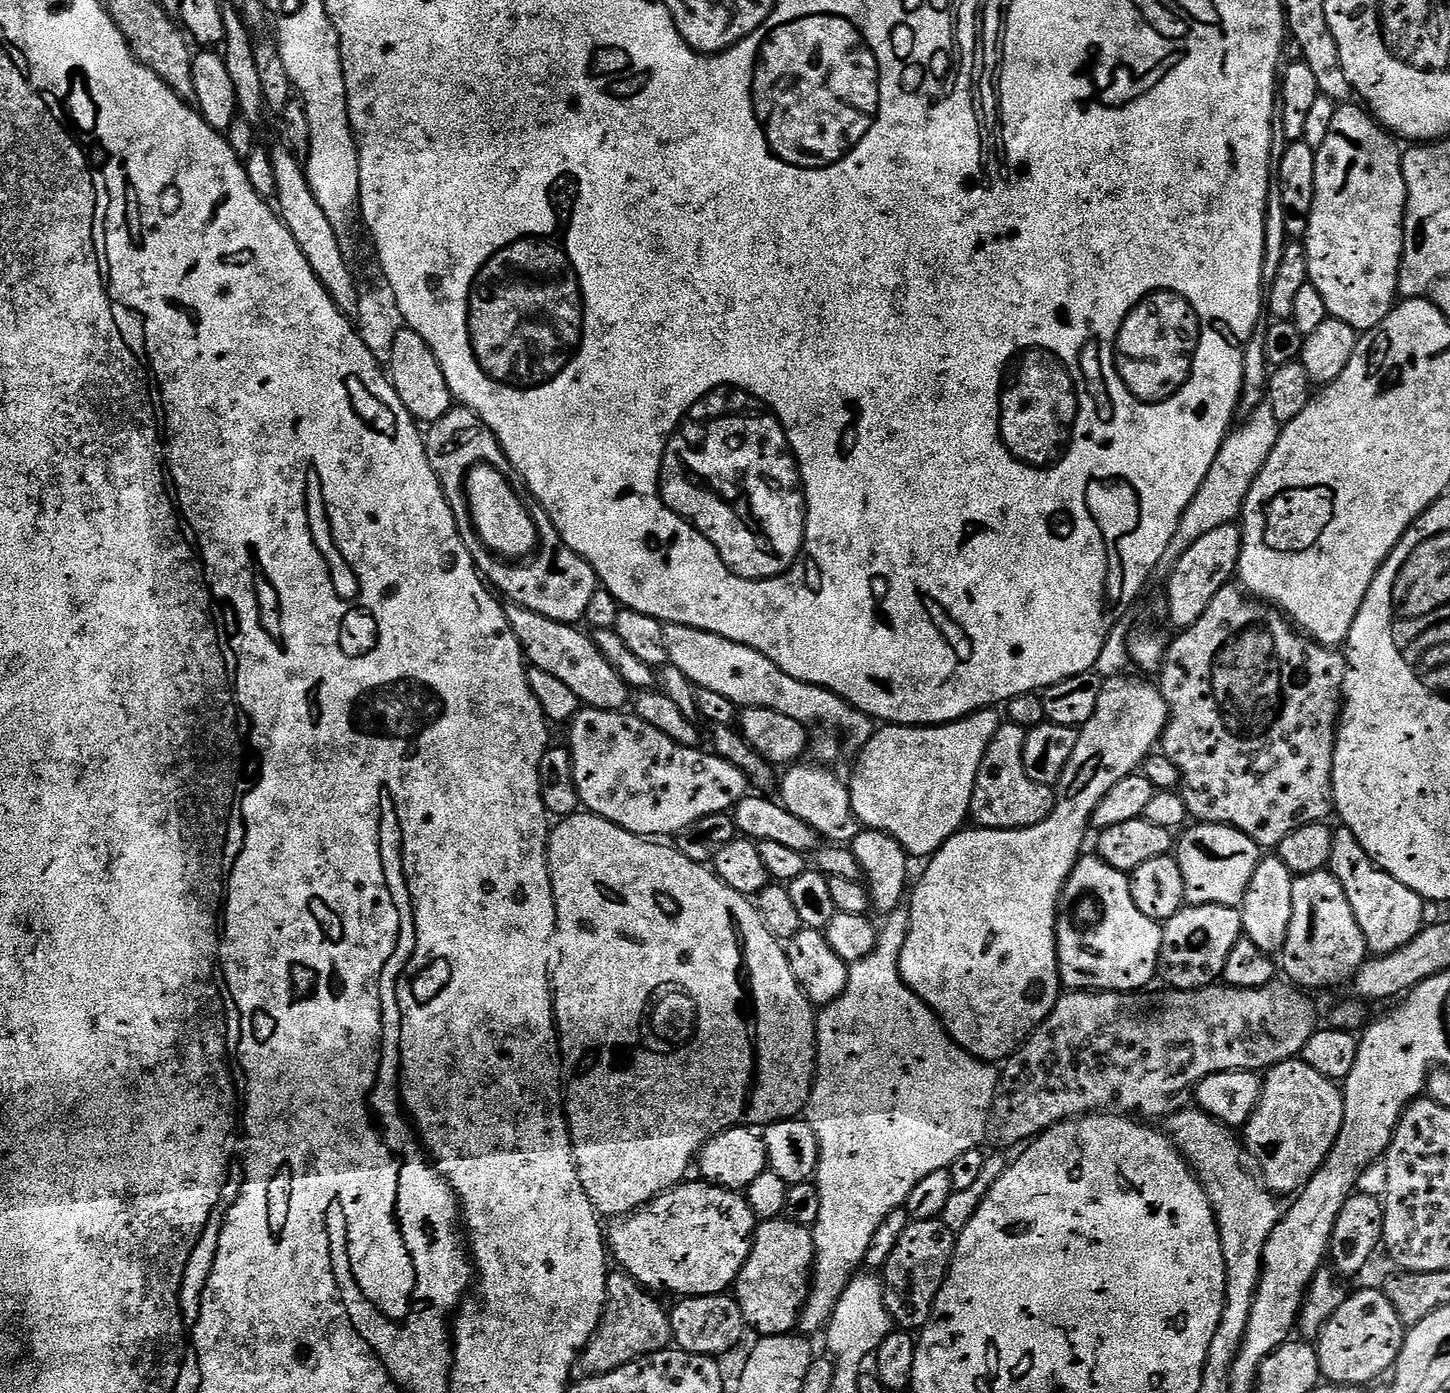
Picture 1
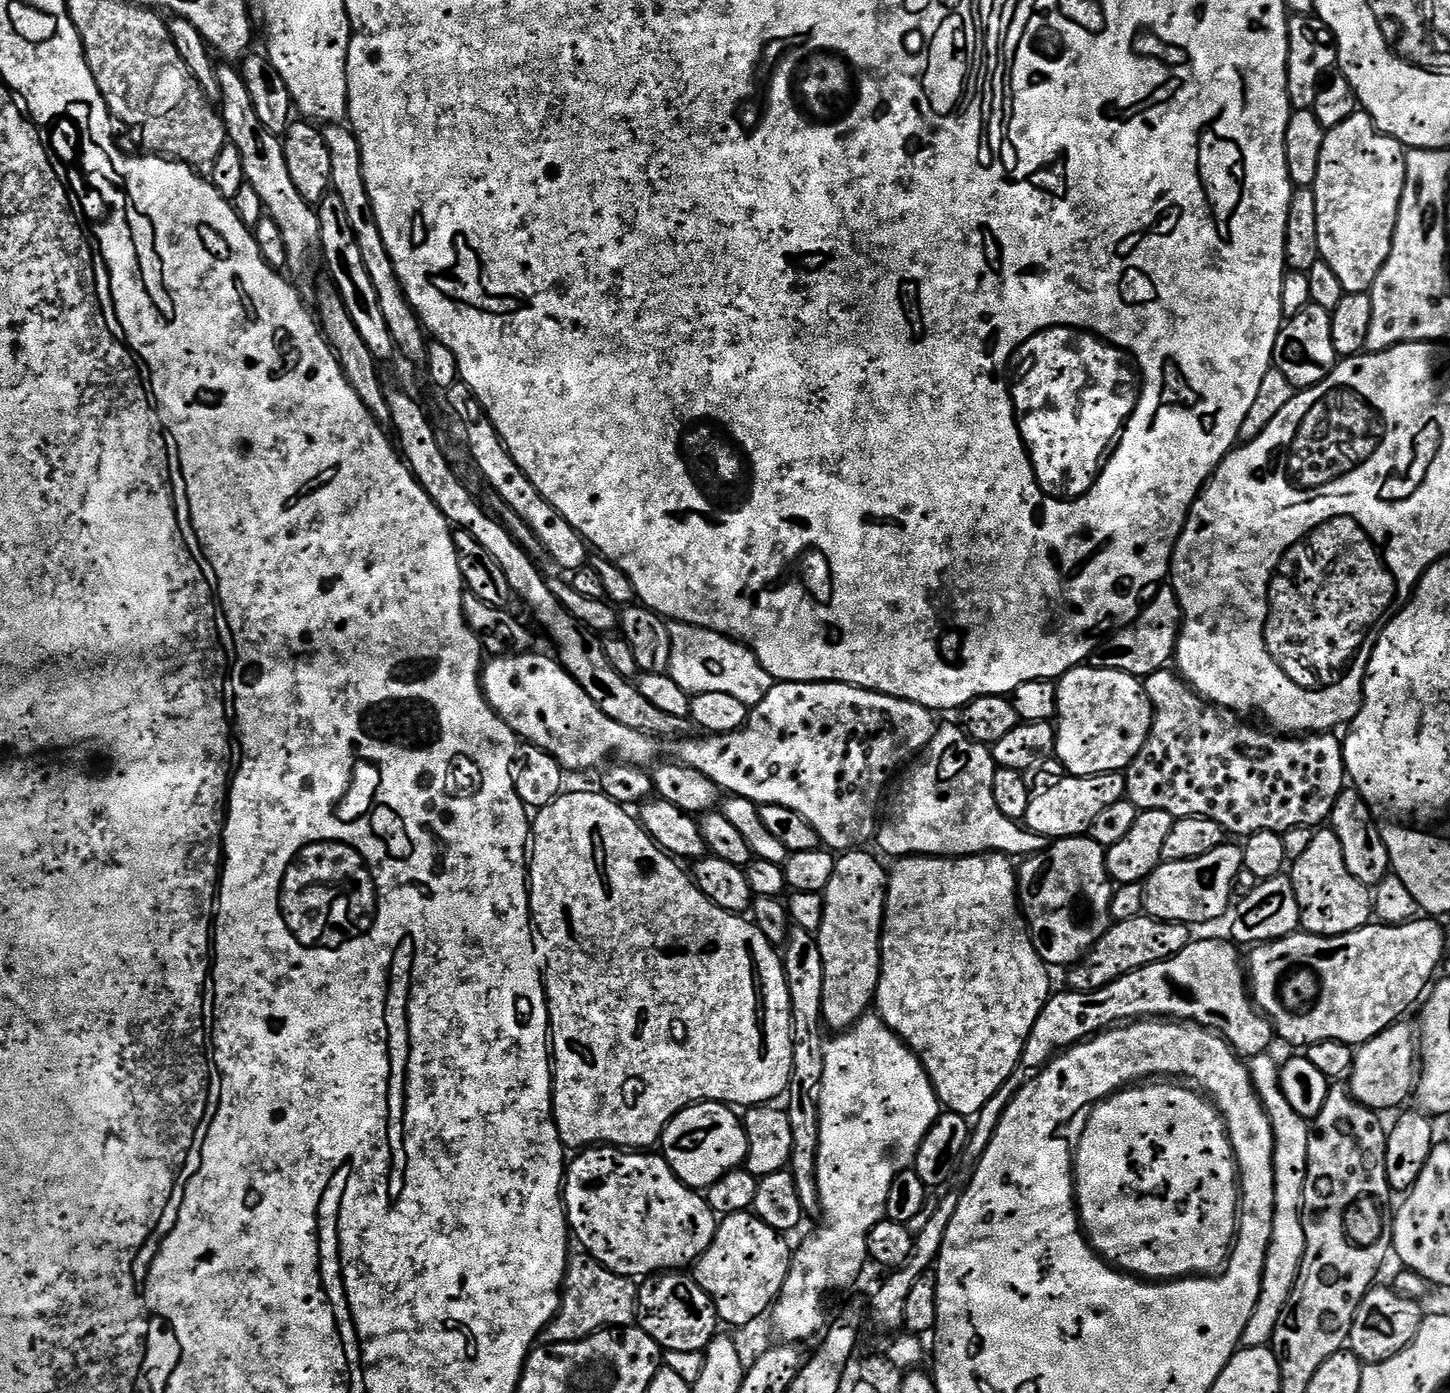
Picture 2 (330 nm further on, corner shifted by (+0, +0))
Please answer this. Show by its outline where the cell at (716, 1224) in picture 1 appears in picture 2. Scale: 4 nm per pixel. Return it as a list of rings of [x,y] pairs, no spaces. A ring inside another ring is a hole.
[[[593,1146],[575,1153],[566,1168],[564,1207],[571,1235],[587,1255],[620,1276],[647,1278],[669,1270],[684,1270],[695,1265],[710,1246],[718,1217],[697,1189],[689,1188],[676,1176],[663,1156],[648,1150],[621,1150]]]

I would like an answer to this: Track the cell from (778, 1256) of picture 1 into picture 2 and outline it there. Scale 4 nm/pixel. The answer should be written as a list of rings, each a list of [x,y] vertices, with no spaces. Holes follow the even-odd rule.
[[[751,1211],[730,1214],[717,1223],[710,1246],[694,1265],[694,1279],[714,1302],[717,1317],[723,1323],[725,1320],[726,1323],[733,1324],[733,1329],[736,1330],[745,1328],[750,1322],[761,1319],[776,1303],[788,1277],[794,1255],[793,1249],[791,1247],[788,1249],[788,1244],[784,1240],[787,1239],[781,1233],[766,1226],[766,1222],[762,1222]]]

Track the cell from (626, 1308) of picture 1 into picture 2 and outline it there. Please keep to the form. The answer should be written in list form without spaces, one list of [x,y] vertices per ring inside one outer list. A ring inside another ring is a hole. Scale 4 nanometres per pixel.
[[[573,1255],[568,1261],[568,1272],[564,1275],[564,1287],[560,1297],[560,1311],[548,1327],[540,1333],[539,1343],[569,1344],[585,1340],[605,1328],[627,1328],[638,1320],[638,1284],[633,1277],[620,1276],[604,1268],[593,1256]]]

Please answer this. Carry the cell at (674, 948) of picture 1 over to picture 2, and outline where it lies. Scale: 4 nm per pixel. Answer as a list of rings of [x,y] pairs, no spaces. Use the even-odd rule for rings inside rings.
[[[565,791],[553,804],[539,809],[535,813],[530,824],[530,891],[528,902],[532,909],[532,923],[538,926],[538,932],[548,939],[548,964],[546,960],[546,995],[548,997],[548,1018],[550,1021],[550,1055],[554,1065],[554,1075],[552,1077],[552,1116],[556,1119],[560,1141],[564,1143],[565,1149],[583,1150],[593,1146],[611,1146],[621,1150],[648,1150],[661,1143],[661,1136],[664,1128],[674,1117],[684,1108],[692,1104],[712,1101],[731,1106],[768,1106],[785,1095],[788,1090],[788,1083],[792,1077],[792,1063],[794,1062],[794,1050],[792,1049],[792,1011],[790,1010],[790,990],[786,986],[786,974],[784,973],[784,961],[777,945],[771,944],[762,934],[762,930],[756,928],[751,919],[743,915],[722,910],[722,906],[714,906],[706,894],[696,885],[695,879],[688,876],[679,868],[673,857],[669,856],[662,848],[657,848],[656,844],[645,832],[639,819],[632,816],[631,811],[626,810],[625,805],[616,804],[603,791],[596,792],[571,792]]]

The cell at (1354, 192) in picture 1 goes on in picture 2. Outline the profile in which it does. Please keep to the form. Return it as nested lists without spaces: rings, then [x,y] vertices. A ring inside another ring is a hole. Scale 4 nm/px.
[[[1357,110],[1346,122],[1327,129],[1314,185],[1318,202],[1320,258],[1338,274],[1345,293],[1368,292],[1392,249],[1396,219],[1406,182],[1406,149],[1379,132],[1371,116]]]

